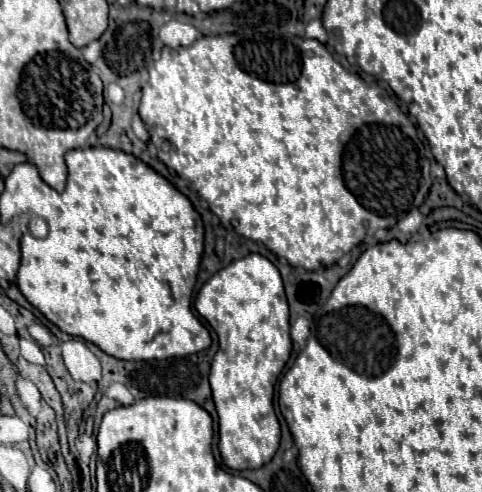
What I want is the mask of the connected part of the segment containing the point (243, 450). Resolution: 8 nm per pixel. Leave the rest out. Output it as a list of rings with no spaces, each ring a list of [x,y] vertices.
[[[250,253],[242,259],[232,261],[230,265],[220,269],[210,281],[206,281],[204,287],[198,291],[194,305],[196,311],[218,333],[218,343],[220,343],[220,349],[214,355],[210,369],[210,387],[220,417],[218,423],[220,455],[230,469],[236,471],[258,469],[274,457],[280,445],[280,423],[272,399],[274,399],[274,385],[278,381],[278,375],[282,373],[292,351],[290,311],[288,311],[288,301],[286,301],[286,291],[280,271],[266,257],[258,253]]]

